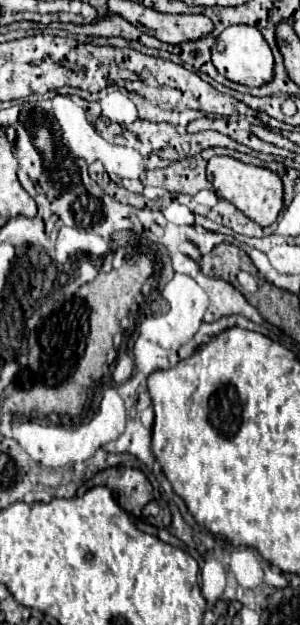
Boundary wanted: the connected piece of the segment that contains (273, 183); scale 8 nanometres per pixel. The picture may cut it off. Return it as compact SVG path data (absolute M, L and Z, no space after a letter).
M212 157L208 161L208 173L210 173L210 177L214 177L212 185L216 189L216 195L226 199L228 203L236 205L248 219L252 219L254 223L258 223L262 227L272 225L276 221L280 209L284 207L282 181L270 169L246 165L238 159L232 159L232 157Z

